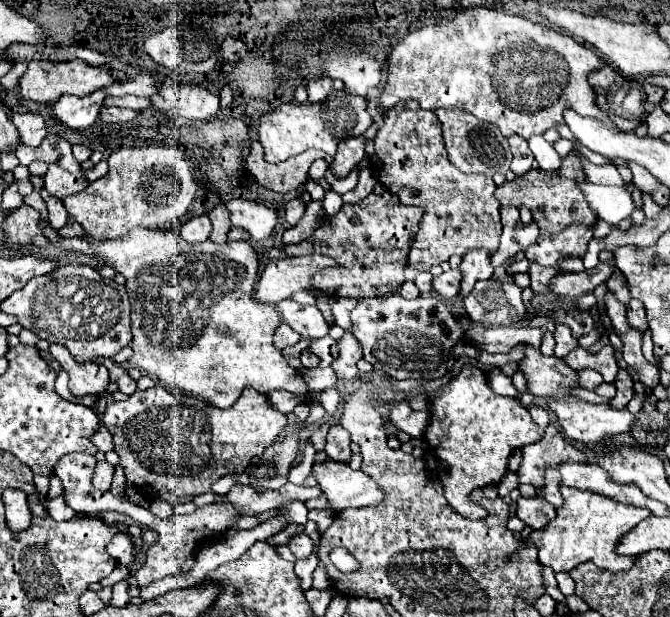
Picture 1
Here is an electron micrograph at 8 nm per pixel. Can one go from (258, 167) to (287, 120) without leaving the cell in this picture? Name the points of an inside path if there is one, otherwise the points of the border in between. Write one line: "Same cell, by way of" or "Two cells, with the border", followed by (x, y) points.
Two cells, with the border (256, 140), (259, 140), (264, 149), (265, 161), (268, 161), (270, 164), (279, 164), (305, 151), (316, 150)

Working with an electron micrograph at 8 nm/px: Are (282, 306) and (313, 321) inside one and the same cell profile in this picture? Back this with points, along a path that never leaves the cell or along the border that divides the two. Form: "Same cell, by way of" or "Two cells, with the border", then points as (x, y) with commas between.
Same cell, by way of (297, 316)

